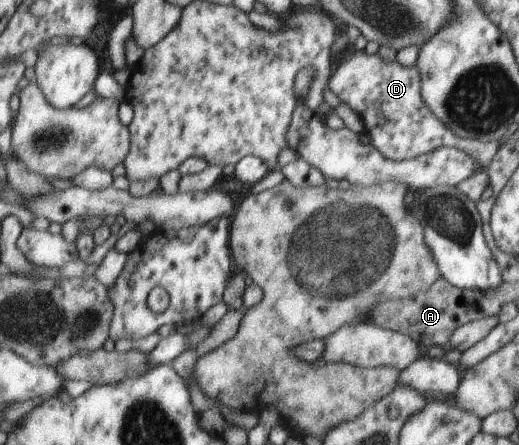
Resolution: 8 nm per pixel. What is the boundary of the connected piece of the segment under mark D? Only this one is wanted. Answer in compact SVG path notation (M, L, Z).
M352 48L340 59L340 63L334 64L330 90L342 102L348 103L364 121L364 132L370 135L371 144L386 159L408 161L441 147L453 147L476 159L480 169L486 172L499 149L497 141L461 138L435 117L423 100L422 74L416 65L404 67L398 62L388 63L378 52L368 55L365 50L357 51Z

